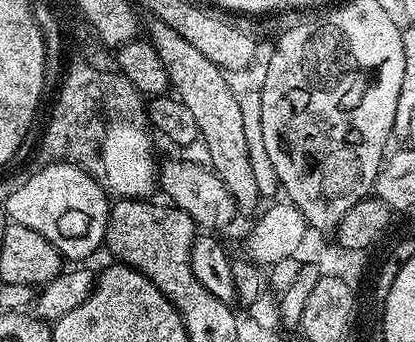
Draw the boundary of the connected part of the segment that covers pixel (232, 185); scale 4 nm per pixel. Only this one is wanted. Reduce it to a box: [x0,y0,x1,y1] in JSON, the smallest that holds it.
[148,18,263,212]

